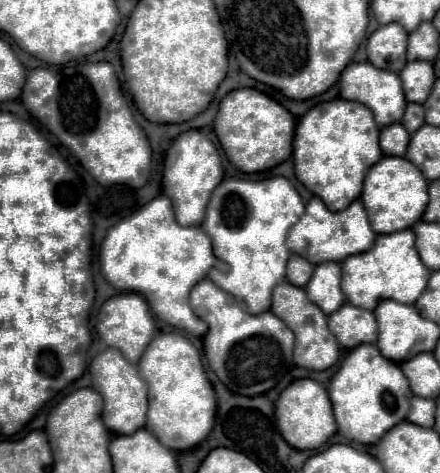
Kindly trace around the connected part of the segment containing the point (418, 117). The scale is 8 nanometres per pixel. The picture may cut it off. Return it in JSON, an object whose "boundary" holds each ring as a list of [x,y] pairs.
{"boundary":[[[408,103],[406,113],[404,113],[404,117],[402,117],[402,125],[404,125],[410,133],[418,131],[418,127],[424,125],[424,107],[422,107],[422,105],[416,105],[416,103]]]}

